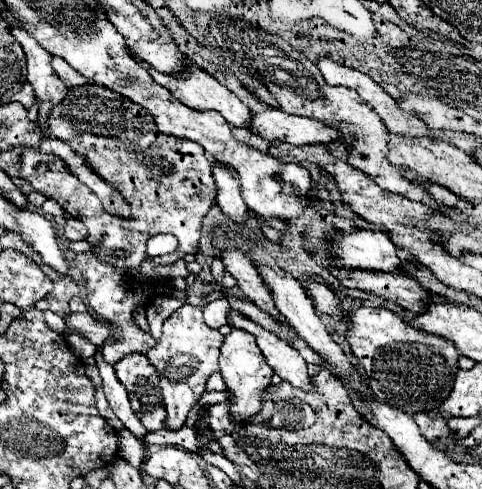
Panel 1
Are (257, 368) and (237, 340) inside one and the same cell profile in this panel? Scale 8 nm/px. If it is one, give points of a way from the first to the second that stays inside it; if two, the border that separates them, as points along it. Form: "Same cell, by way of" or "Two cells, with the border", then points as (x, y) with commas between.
Same cell, by way of (243, 355)

